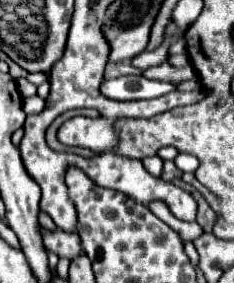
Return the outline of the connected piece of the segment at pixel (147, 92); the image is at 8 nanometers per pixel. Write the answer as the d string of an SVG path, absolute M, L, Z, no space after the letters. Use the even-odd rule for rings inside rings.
M120 76L104 80L100 92L112 100L148 100L176 90L174 82L148 80L144 76Z

